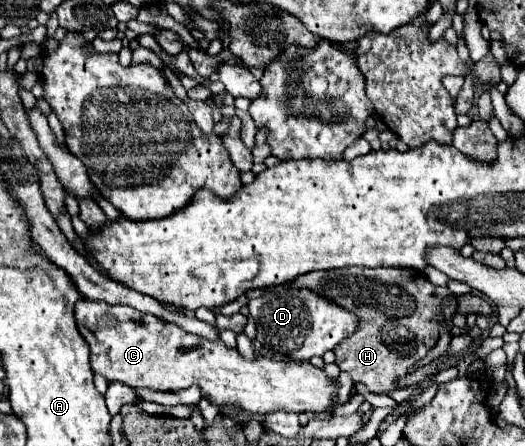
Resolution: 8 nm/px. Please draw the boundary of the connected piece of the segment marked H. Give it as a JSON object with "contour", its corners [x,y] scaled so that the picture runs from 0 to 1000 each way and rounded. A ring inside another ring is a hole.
{"contour":[[[657,599],[657,603],[634,603],[634,608],[596,608],[585,617],[573,617],[570,626],[558,630],[570,648],[592,648],[604,661],[615,661],[642,684],[672,697],[684,715],[688,729],[680,747],[672,747],[665,760],[650,765],[638,778],[638,800],[642,818],[650,832],[665,836],[672,859],[691,859],[703,868],[710,881],[737,881],[741,872],[752,868],[752,845],[775,841],[775,827],[806,805],[821,778],[829,778],[836,760],[836,720],[848,720],[840,706],[840,675],[855,666],[851,643],[832,643],[825,639],[806,608],[787,608],[787,603],[756,603],[756,599]]]}

